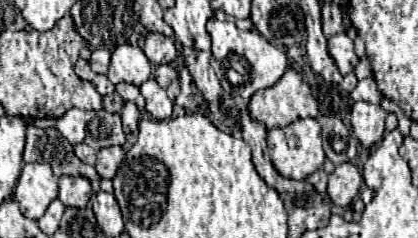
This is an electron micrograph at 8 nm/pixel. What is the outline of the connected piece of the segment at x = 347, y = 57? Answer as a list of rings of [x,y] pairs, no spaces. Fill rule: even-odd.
[[[340,32],[340,34],[334,34],[328,38],[328,52],[334,58],[334,62],[342,74],[352,72],[354,66],[358,64],[358,56],[354,52],[354,42],[348,38],[346,32]]]

